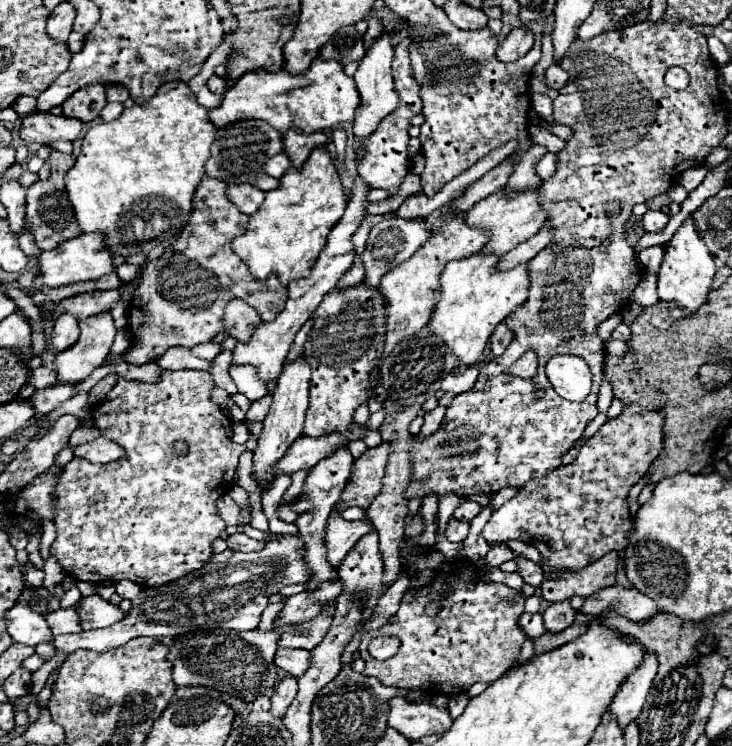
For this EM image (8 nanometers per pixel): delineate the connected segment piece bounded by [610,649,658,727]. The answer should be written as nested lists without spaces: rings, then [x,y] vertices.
[[[644,649],[644,659],[642,663],[636,667],[636,671],[632,671],[626,681],[620,685],[618,693],[612,699],[610,711],[616,715],[618,725],[626,727],[630,721],[638,719],[642,705],[648,697],[652,679],[656,677],[658,671],[658,659],[652,651]]]

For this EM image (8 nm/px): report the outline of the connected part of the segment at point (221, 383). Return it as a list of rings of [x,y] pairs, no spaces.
[[[224,349],[214,361],[212,361],[212,379],[214,379],[214,383],[216,383],[216,387],[222,387],[228,395],[234,395],[234,393],[238,393],[236,391],[236,385],[234,385],[234,381],[230,379],[230,375],[228,375],[228,365],[232,363],[232,351],[230,349]]]

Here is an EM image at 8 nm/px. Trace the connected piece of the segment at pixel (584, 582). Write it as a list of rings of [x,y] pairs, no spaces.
[[[616,551],[604,555],[602,559],[594,561],[590,567],[584,567],[576,573],[560,575],[558,579],[544,579],[540,585],[542,597],[550,603],[572,599],[574,595],[590,597],[592,593],[616,585],[616,573],[618,573],[618,561],[620,555]]]

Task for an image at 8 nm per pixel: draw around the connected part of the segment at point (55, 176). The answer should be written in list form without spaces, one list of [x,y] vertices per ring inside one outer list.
[[[52,151],[52,155],[50,155],[52,175],[48,177],[48,181],[42,181],[42,183],[36,183],[36,185],[28,187],[28,205],[26,205],[26,223],[24,223],[24,229],[28,233],[32,233],[36,245],[40,249],[52,251],[52,249],[60,247],[64,241],[82,235],[82,229],[80,229],[80,225],[78,225],[78,221],[74,217],[72,205],[68,201],[66,187],[64,187],[64,175],[70,171],[70,167],[74,165],[74,161],[76,161],[74,155]]]

